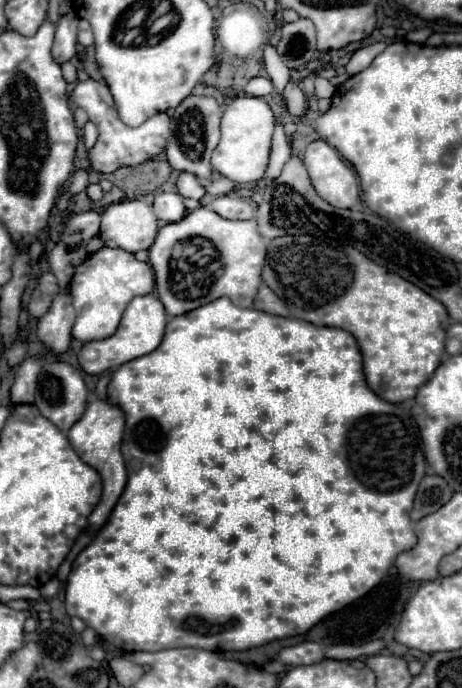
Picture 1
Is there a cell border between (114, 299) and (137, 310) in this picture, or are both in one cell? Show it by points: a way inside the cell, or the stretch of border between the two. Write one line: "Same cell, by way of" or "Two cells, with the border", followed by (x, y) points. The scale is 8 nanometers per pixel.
Two cells, with the border (83, 343), (90, 342), (91, 340), (102, 340), (115, 334), (128, 303), (135, 296), (155, 294)

